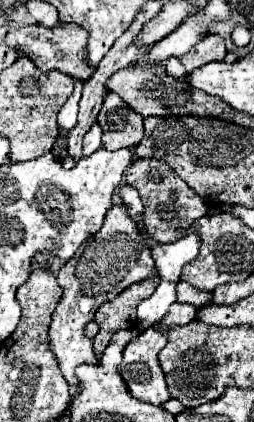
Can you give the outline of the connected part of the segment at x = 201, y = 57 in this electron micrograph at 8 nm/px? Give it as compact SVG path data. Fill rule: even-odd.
M208 34L202 42L198 42L190 52L180 56L180 62L184 64L186 72L192 72L194 68L200 68L208 62L222 62L226 56L224 40L218 34Z

